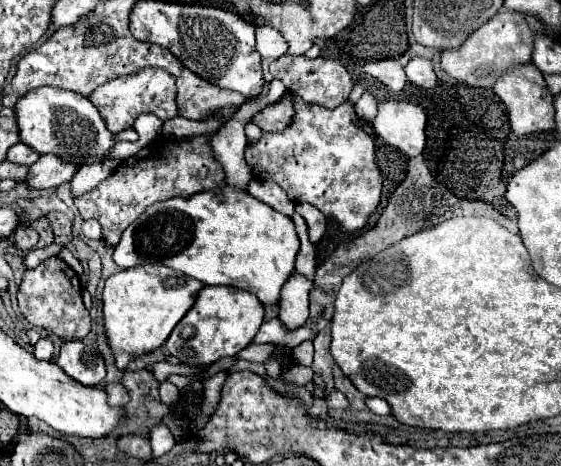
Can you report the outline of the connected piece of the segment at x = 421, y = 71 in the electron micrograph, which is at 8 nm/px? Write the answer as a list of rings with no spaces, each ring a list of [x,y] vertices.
[[[413,57],[409,61],[409,65],[405,67],[405,73],[409,77],[411,83],[415,83],[417,87],[423,89],[433,89],[437,87],[437,75],[433,71],[433,63],[429,59],[421,59],[421,57]]]

